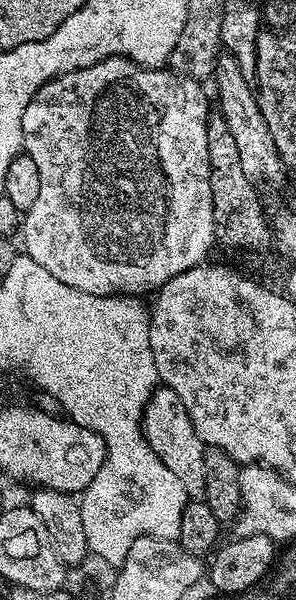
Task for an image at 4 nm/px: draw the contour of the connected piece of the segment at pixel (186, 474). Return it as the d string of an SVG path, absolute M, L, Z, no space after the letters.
M166 387L156 388L151 401L143 409L143 434L153 447L153 451L181 479L181 487L185 487L188 498L202 498L205 491L205 467L203 466L203 450L205 448L189 415L185 411L185 403L177 399L177 395Z

